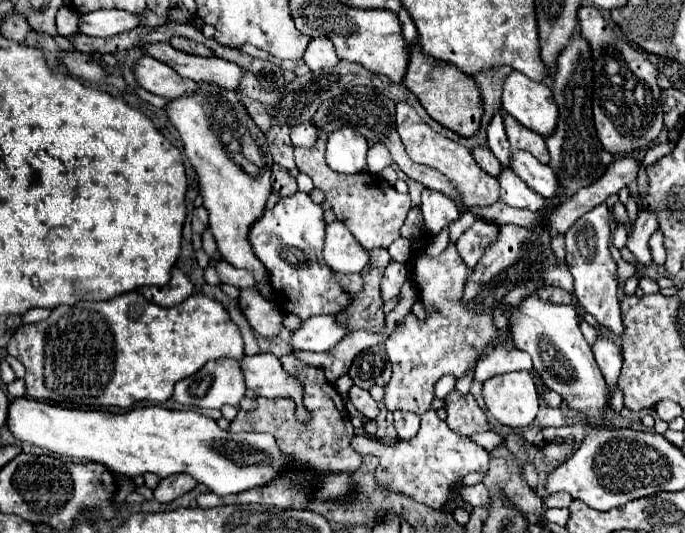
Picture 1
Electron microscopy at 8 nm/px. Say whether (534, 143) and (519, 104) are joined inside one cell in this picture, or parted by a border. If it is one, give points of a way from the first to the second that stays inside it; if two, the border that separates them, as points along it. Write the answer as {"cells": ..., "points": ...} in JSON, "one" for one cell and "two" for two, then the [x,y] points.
{"cells":"two","points":[[503,113],[510,114],[525,128],[543,135],[545,139]]}

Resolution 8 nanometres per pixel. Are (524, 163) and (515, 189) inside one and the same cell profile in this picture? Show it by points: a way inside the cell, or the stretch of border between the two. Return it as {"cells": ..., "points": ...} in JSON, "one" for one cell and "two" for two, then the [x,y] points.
{"cells":"two","points":[[510,169],[529,188],[532,188],[547,199]]}

